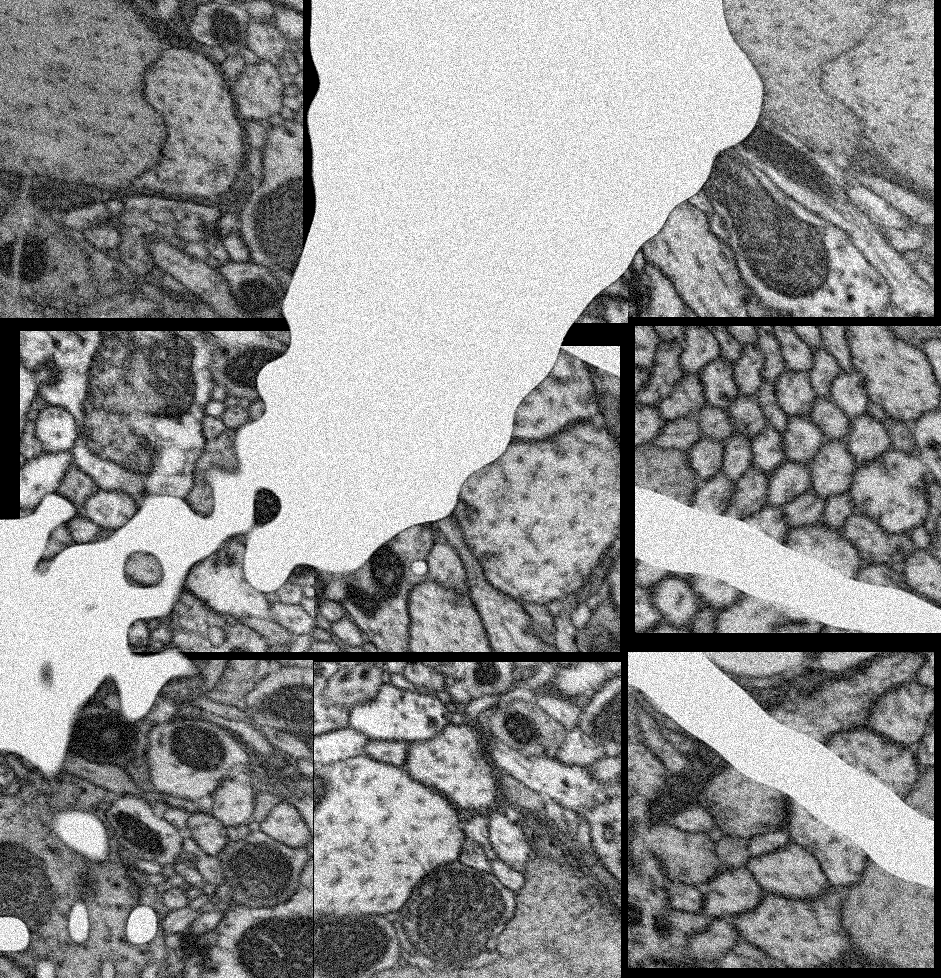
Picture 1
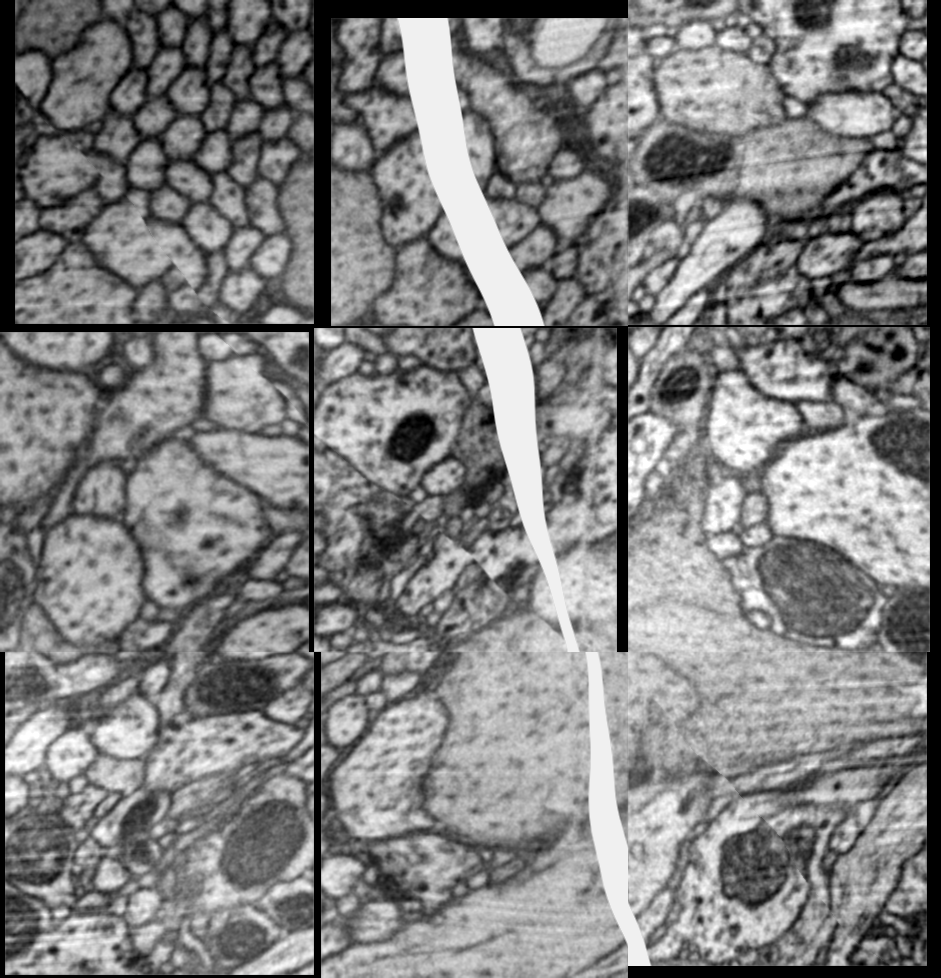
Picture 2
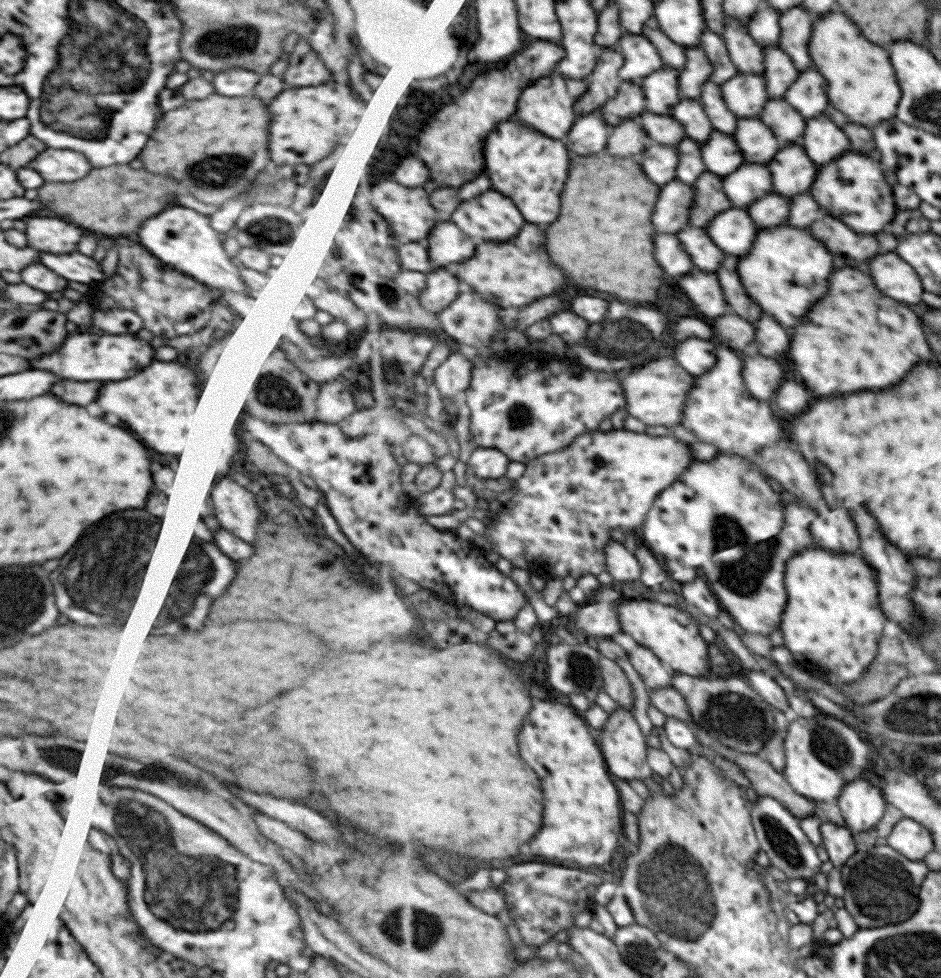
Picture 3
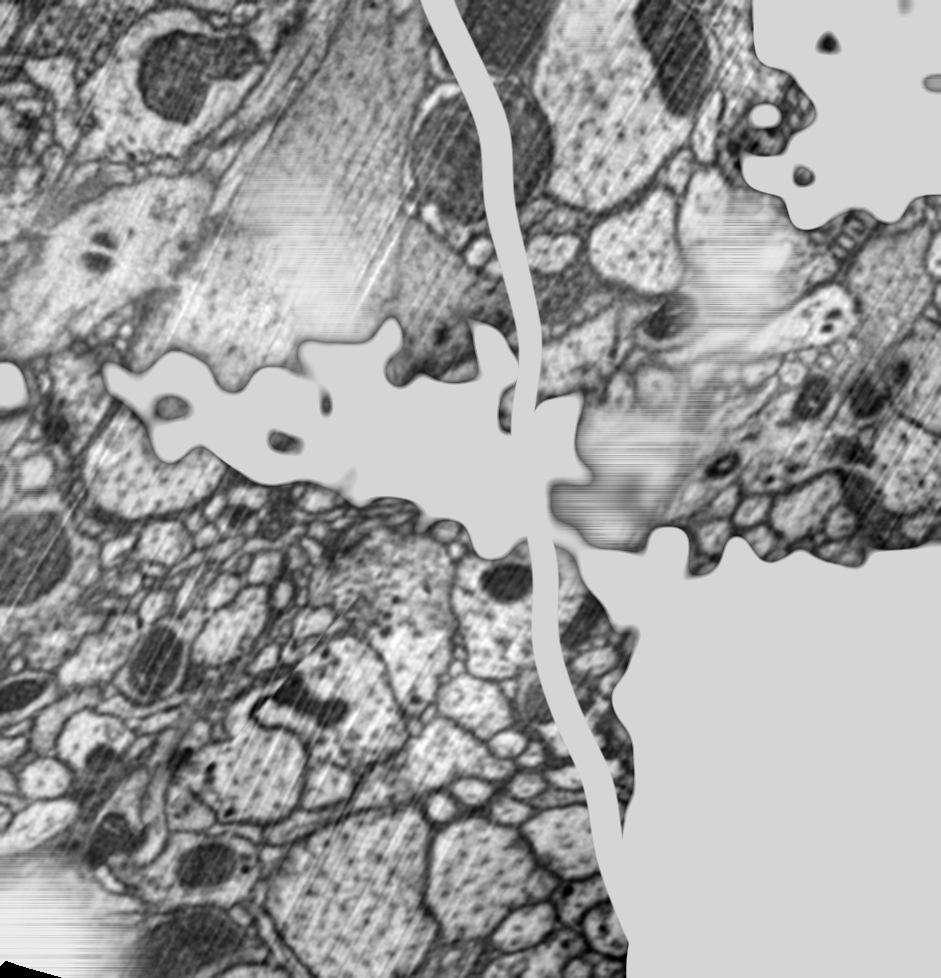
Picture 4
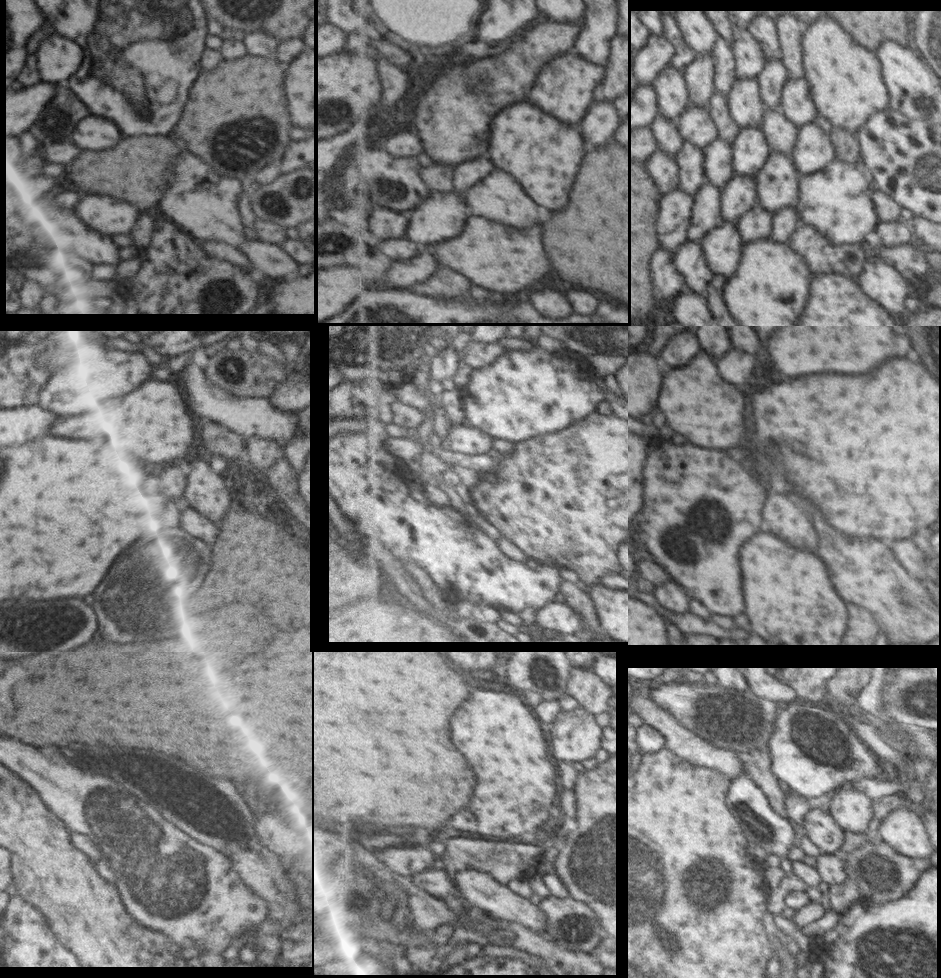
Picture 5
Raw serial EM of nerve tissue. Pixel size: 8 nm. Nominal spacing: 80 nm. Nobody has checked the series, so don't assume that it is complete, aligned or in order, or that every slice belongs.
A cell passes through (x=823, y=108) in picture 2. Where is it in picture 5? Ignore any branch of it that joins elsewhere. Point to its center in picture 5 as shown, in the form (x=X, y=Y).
(x=92, y=133)

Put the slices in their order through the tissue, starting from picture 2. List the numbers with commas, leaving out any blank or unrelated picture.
2, 4, 3, 1, 5

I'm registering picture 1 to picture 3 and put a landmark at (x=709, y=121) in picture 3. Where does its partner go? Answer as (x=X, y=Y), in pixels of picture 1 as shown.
(x=765, y=410)

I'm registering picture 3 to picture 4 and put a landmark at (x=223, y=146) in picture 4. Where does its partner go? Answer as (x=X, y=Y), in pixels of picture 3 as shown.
(x=242, y=822)

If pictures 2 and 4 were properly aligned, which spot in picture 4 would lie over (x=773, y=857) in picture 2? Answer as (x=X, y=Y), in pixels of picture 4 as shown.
(x=196, y=54)

